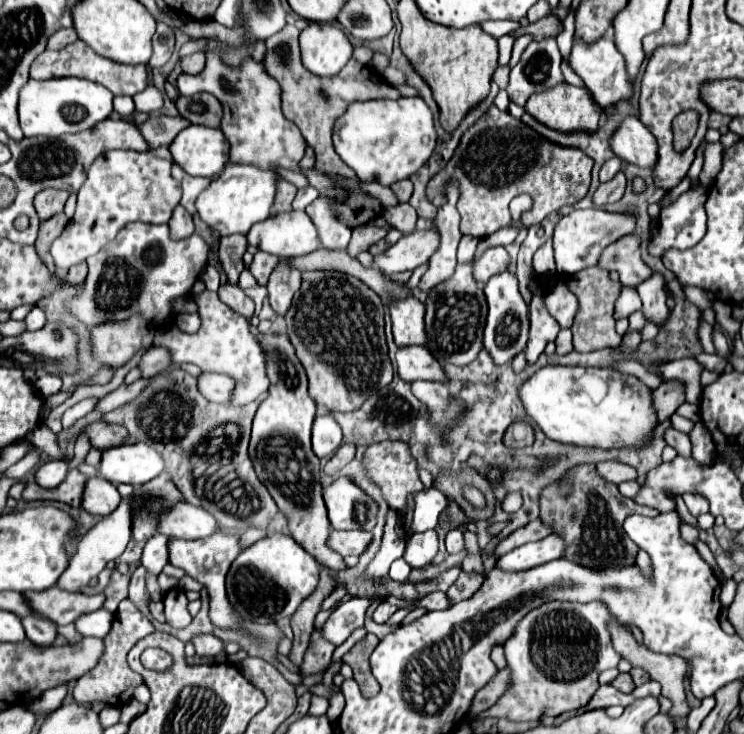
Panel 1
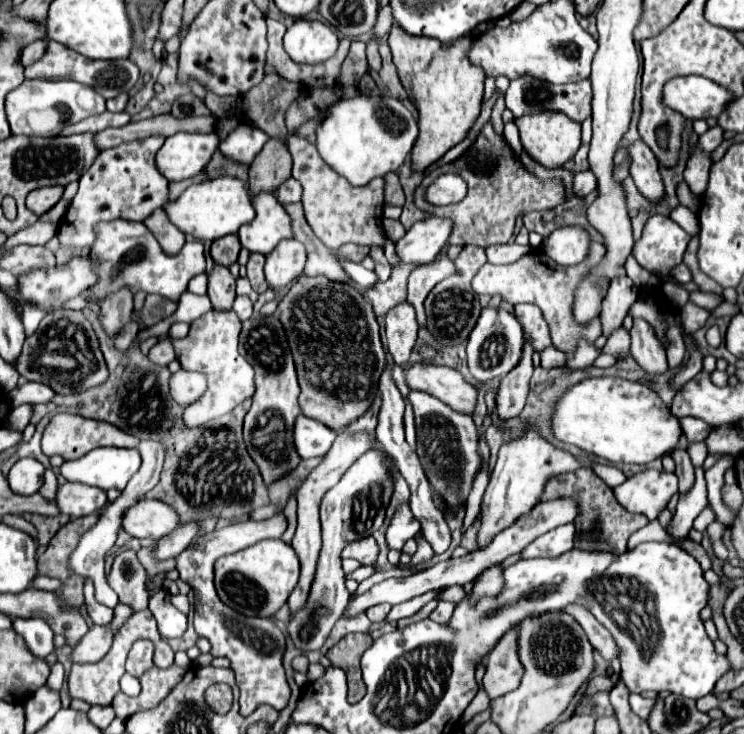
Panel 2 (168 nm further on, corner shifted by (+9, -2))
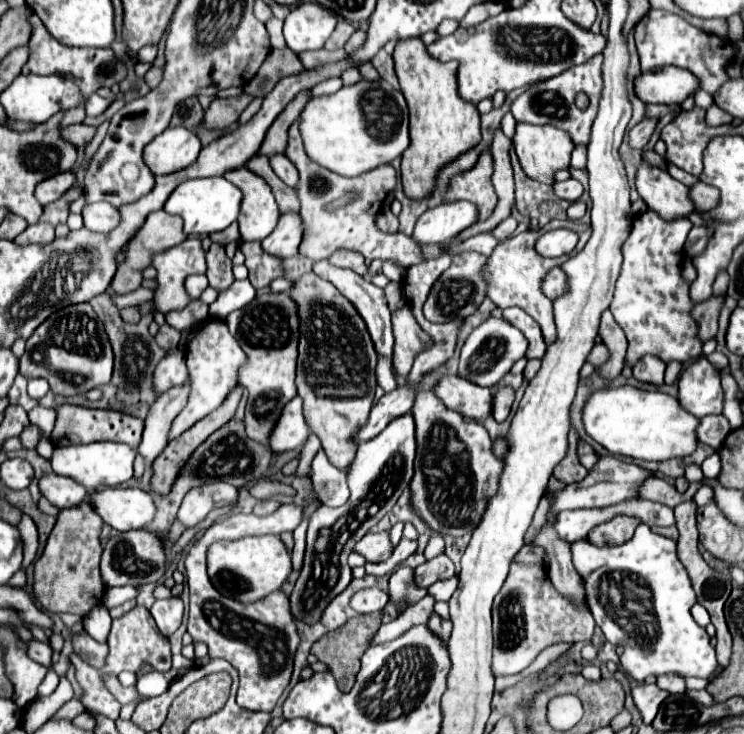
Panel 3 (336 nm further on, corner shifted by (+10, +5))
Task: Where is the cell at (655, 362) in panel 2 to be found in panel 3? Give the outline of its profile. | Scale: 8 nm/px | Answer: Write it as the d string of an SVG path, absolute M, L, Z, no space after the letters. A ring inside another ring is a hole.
M644 355L634 365L634 377L638 381L644 381L644 383L662 385L664 383L664 369L666 369L664 361L660 361L654 355Z

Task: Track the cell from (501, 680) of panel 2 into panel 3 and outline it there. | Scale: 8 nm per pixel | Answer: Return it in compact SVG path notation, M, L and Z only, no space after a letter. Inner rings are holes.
M512 565L510 567L510 573L508 573L508 577L504 581L504 587L498 593L498 597L494 599L492 617L494 617L494 657L492 657L492 673L494 673L494 677L516 675L516 673L524 671L536 659L536 655L542 649L546 649L546 647L550 647L554 643L586 641L586 639L592 637L594 627L596 627L590 611L574 609L574 605L570 605L570 601L566 601L552 587L548 575L542 573L542 569L526 569L522 565Z

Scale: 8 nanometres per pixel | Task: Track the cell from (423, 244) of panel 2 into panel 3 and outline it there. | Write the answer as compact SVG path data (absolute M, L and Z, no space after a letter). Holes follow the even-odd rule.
M456 201L448 205L438 205L428 209L416 221L412 239L420 245L444 243L456 237L462 229L470 227L476 221L476 209L470 201Z

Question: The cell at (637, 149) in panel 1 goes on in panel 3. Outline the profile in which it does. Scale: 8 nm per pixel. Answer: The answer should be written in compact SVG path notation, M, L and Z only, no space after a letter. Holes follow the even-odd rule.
M642 161L636 171L636 189L648 209L658 211L664 217L688 217L694 211L688 187L670 177L668 171L650 167L646 161Z

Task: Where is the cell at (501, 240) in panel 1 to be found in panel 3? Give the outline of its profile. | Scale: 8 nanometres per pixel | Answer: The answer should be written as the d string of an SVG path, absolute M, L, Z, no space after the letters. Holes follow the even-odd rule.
M464 251L464 253L452 255L450 269L446 269L446 273L442 273L442 277L438 277L438 281L432 285L430 295L424 303L424 315L428 317L428 321L432 321L432 323L460 321L478 309L478 305L486 297L486 283L480 277L484 261L486 261L486 257L476 251Z

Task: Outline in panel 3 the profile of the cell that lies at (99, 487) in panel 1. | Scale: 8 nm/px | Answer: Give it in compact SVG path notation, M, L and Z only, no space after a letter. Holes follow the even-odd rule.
M50 473L40 479L40 493L58 509L80 505L88 497L88 489L72 477Z

